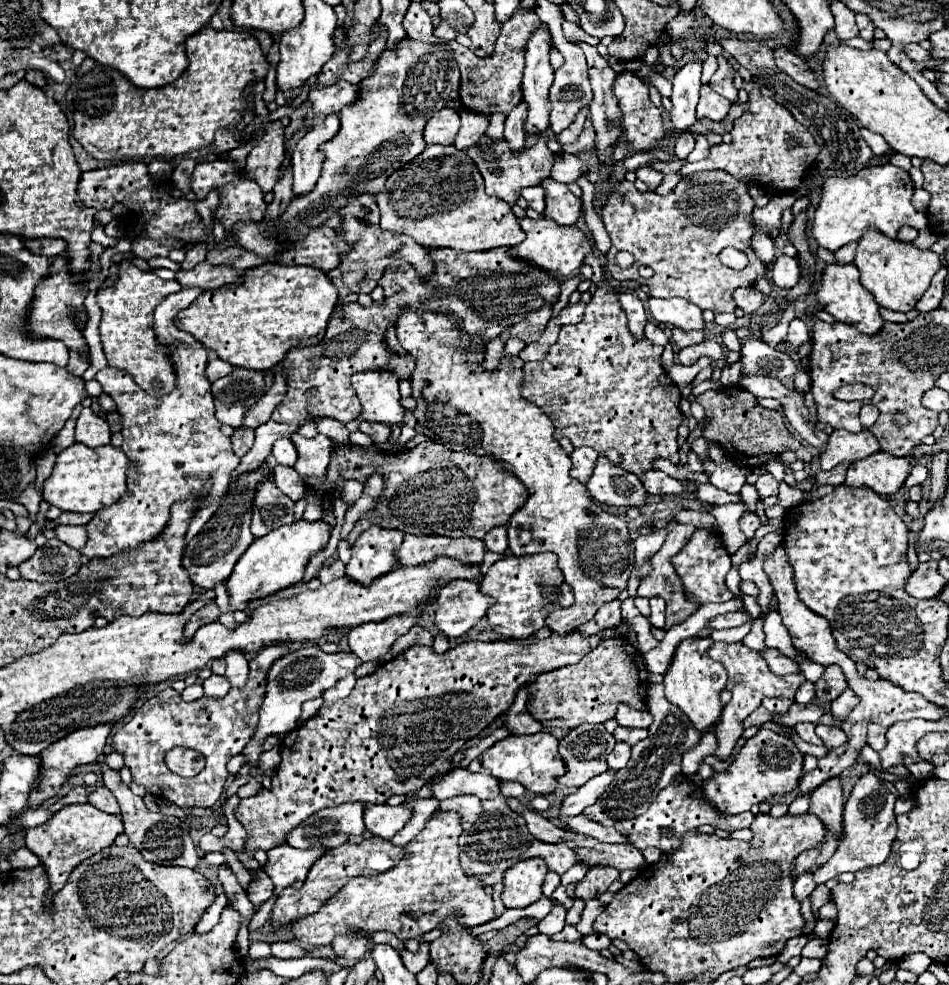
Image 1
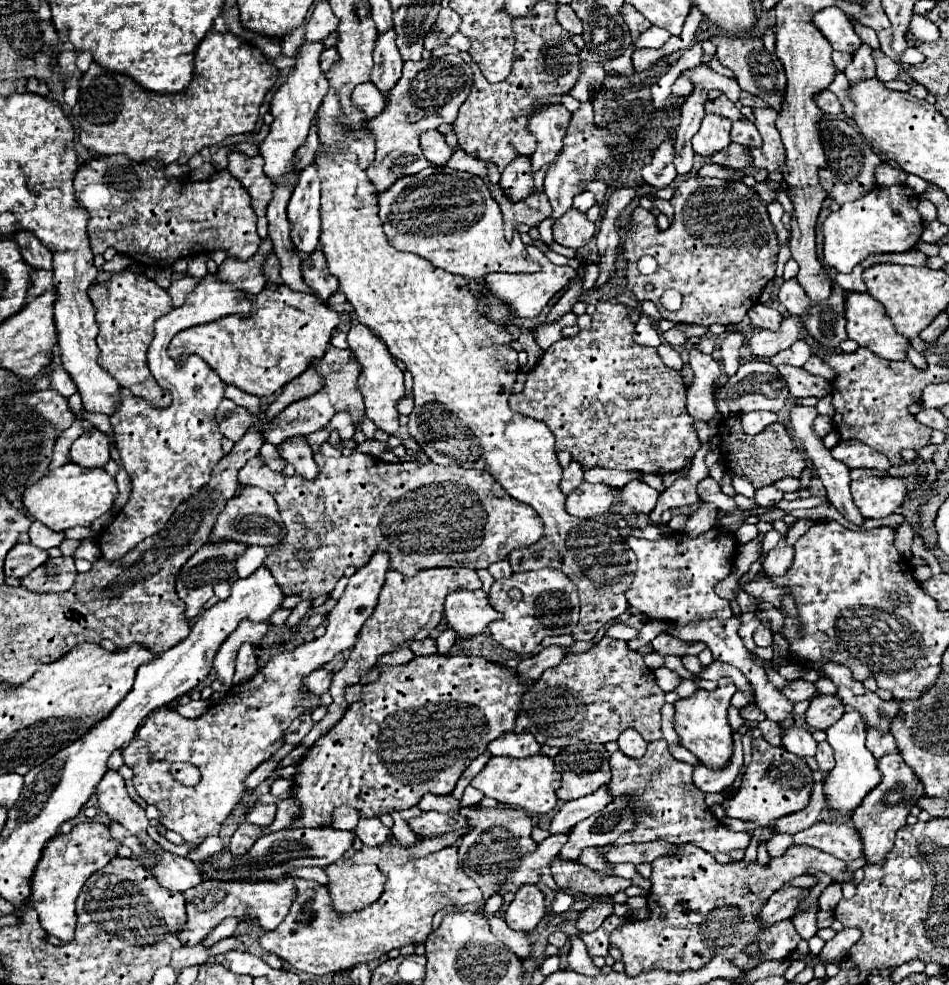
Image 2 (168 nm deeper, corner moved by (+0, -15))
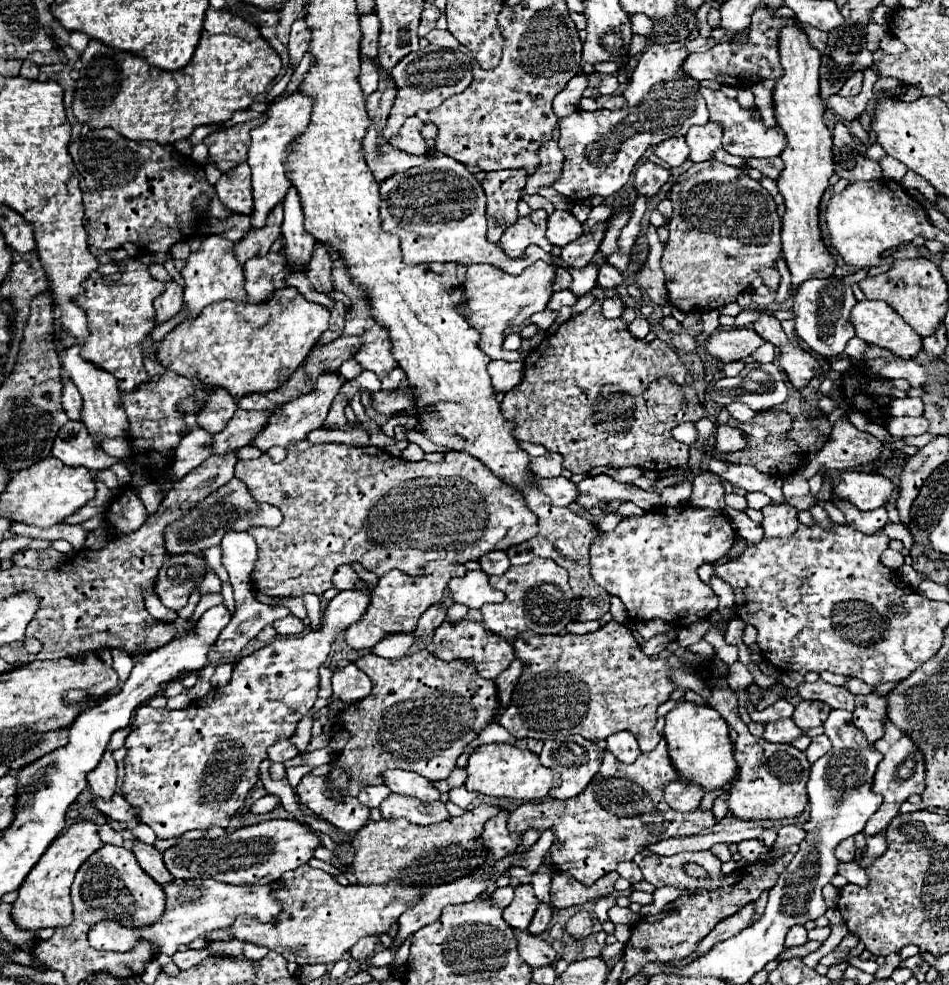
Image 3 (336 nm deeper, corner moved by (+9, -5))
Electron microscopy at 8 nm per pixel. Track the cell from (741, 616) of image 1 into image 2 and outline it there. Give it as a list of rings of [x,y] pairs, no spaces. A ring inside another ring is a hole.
[[[668,633],[658,635],[652,641],[652,647],[658,655],[676,655],[676,657],[684,657],[684,655],[698,655],[702,649],[706,649],[706,643],[694,643],[694,641],[682,641],[678,637],[672,637]]]

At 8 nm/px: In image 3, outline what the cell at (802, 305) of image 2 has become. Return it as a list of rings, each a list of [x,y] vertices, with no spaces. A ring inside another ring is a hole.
[[[861,269],[855,275],[847,275],[847,277],[831,275],[825,279],[809,279],[791,291],[791,299],[793,299],[791,311],[795,313],[793,317],[795,331],[817,355],[825,359],[839,357],[845,349],[845,343],[855,335],[849,323],[851,307],[857,303],[851,291],[851,285],[855,281],[861,281],[865,275],[867,275],[867,269]]]

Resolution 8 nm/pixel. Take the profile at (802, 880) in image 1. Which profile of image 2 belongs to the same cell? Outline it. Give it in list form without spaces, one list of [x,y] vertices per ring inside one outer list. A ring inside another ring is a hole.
[[[815,869],[807,870],[806,874],[821,876],[821,880],[811,888],[810,895],[808,899],[806,899],[808,906],[806,915],[796,915],[796,917],[792,919],[792,923],[794,923],[794,927],[796,927],[796,931],[798,931],[798,935],[808,941],[808,939],[814,937],[816,931],[818,931],[818,927],[816,927],[816,916],[819,911],[818,898],[822,891],[832,882],[832,878]]]

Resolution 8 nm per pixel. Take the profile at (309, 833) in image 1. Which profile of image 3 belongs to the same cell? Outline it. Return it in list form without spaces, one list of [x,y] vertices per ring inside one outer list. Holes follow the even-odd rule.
[[[269,819],[235,829],[217,839],[181,839],[163,853],[163,861],[169,873],[179,879],[213,877],[215,881],[233,885],[267,885],[277,881],[285,871],[293,871],[307,863],[319,845],[321,837],[309,825],[297,819]]]

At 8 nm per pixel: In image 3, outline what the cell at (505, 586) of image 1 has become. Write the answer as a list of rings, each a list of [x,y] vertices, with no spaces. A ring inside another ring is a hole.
[[[533,559],[521,567],[509,567],[503,575],[489,577],[493,589],[505,593],[505,601],[499,605],[483,605],[481,615],[483,623],[499,637],[511,639],[517,633],[535,631],[535,633],[561,633],[571,621],[569,605],[573,599],[569,577],[563,567],[559,567],[553,559]]]

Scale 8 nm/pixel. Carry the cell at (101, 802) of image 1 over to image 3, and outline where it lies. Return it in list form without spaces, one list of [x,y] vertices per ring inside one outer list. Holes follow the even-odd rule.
[[[133,841],[131,851],[135,853],[139,865],[143,867],[143,871],[147,875],[151,875],[157,883],[165,885],[169,881],[173,881],[173,875],[167,871],[165,863],[163,863],[163,853],[159,849],[155,849],[153,845],[141,843],[141,841]]]

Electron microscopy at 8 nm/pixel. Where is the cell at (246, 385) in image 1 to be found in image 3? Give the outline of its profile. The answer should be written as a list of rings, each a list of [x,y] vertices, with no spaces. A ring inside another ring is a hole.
[[[213,389],[205,409],[197,413],[197,425],[207,429],[209,433],[219,433],[221,429],[225,429],[235,411],[237,403],[227,389]]]

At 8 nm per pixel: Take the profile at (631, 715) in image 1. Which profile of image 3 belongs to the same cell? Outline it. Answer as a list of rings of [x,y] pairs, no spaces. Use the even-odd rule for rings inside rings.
[[[619,731],[617,735],[609,735],[605,741],[607,749],[623,763],[633,763],[635,757],[641,753],[637,739],[633,739],[629,731]]]

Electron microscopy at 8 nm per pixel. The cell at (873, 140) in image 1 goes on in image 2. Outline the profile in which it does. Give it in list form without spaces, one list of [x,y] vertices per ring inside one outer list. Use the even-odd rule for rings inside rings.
[[[882,163],[880,167],[878,167],[878,171],[876,171],[876,183],[878,185],[902,185],[906,181],[906,175],[904,175],[904,171],[900,171],[900,169],[894,169],[894,167],[890,167],[888,163]]]

